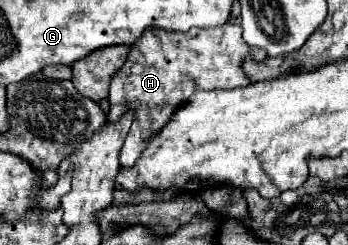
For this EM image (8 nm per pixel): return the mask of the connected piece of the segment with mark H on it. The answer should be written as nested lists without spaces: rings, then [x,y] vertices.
[[[224,24],[218,28],[206,28],[206,30],[188,30],[188,32],[178,32],[178,34],[168,32],[168,30],[148,28],[146,34],[142,34],[142,38],[138,38],[138,42],[134,42],[134,46],[130,46],[130,54],[128,54],[122,70],[118,70],[118,74],[114,74],[112,84],[110,84],[108,120],[116,122],[128,108],[136,110],[132,128],[126,136],[122,152],[120,152],[120,164],[126,168],[134,166],[136,158],[140,156],[140,152],[144,148],[144,140],[150,138],[152,134],[156,134],[168,122],[170,114],[180,104],[184,104],[196,90],[218,90],[218,88],[228,90],[228,88],[238,88],[238,86],[250,84],[250,80],[246,78],[246,74],[240,68],[244,58],[264,60],[266,52],[254,50],[254,46],[246,46],[246,42],[242,38],[242,26],[238,26],[238,24]]]

